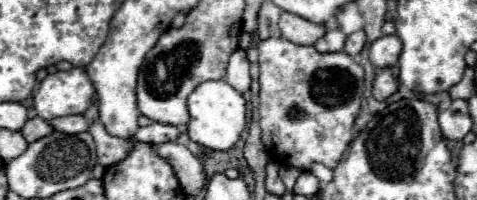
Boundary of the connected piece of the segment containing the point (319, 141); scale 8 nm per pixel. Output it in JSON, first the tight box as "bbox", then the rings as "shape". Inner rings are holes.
{"bbox":[258,38,364,172],"shape":[[[266,38],[258,44],[260,50],[260,130],[262,144],[270,160],[280,166],[290,166],[308,172],[314,162],[336,168],[342,154],[352,140],[352,126],[360,112],[360,98],[364,94],[364,70],[344,52],[320,54],[314,46],[298,46],[284,38]]]}

